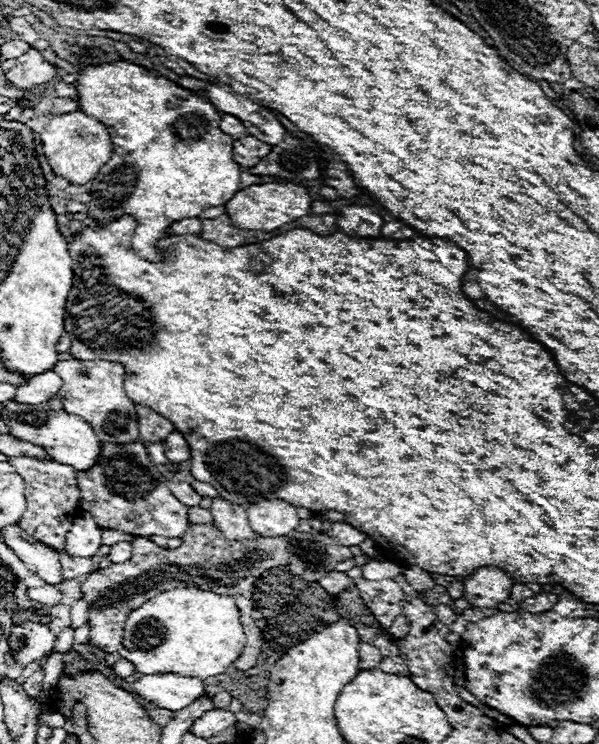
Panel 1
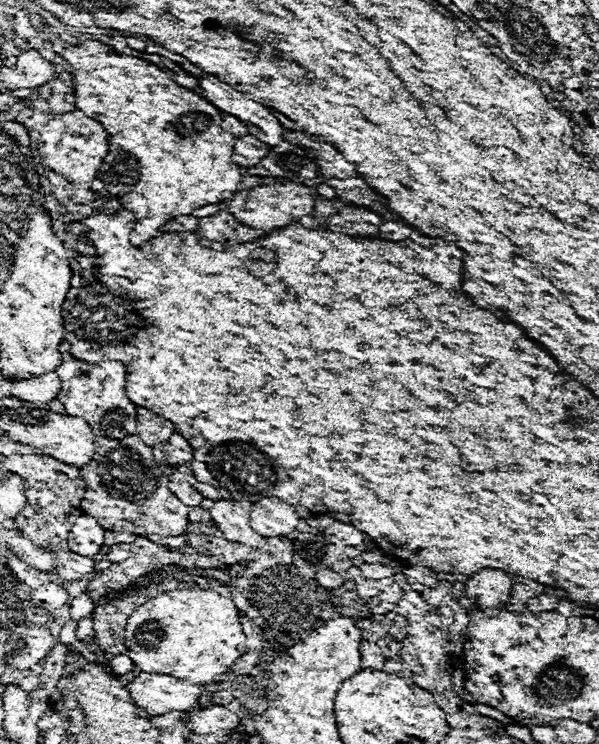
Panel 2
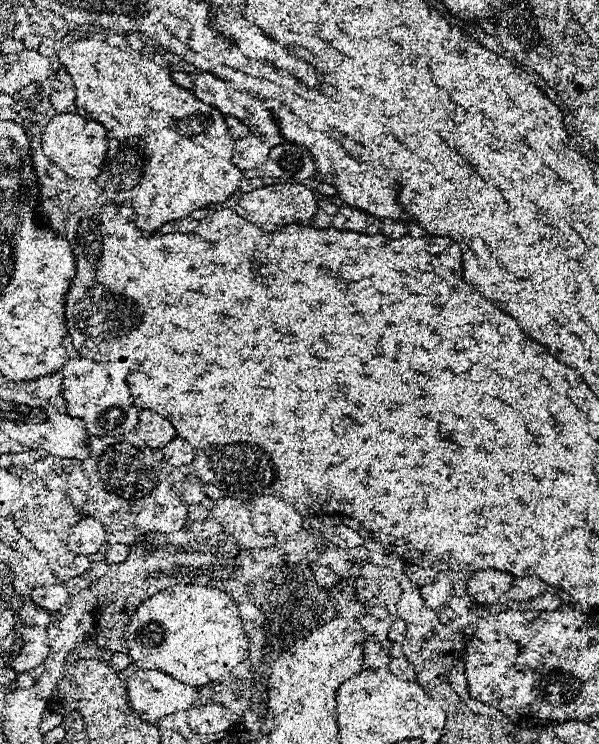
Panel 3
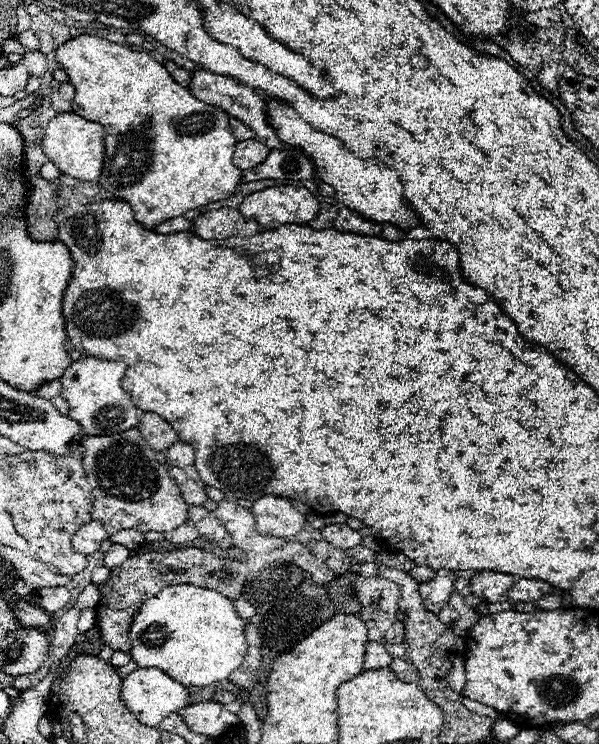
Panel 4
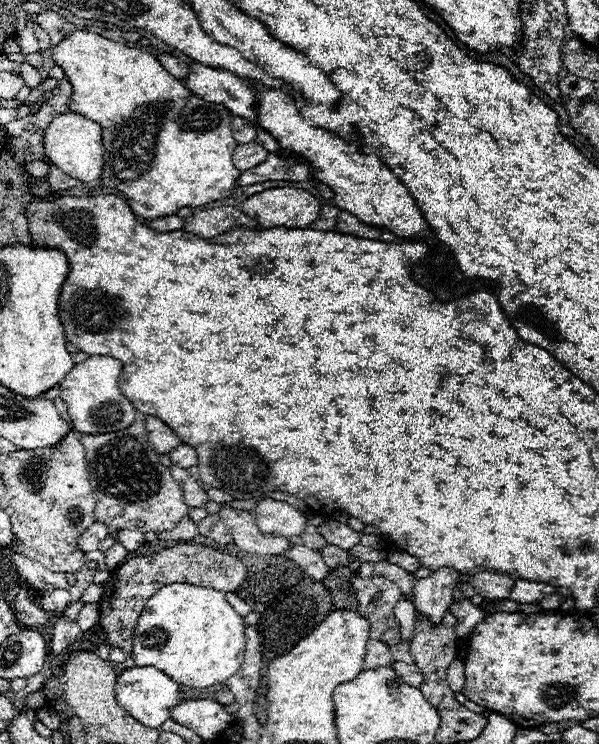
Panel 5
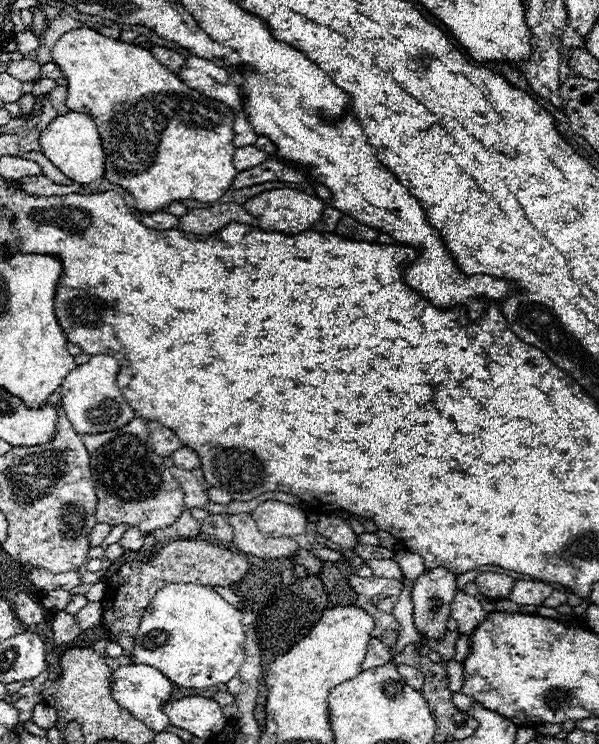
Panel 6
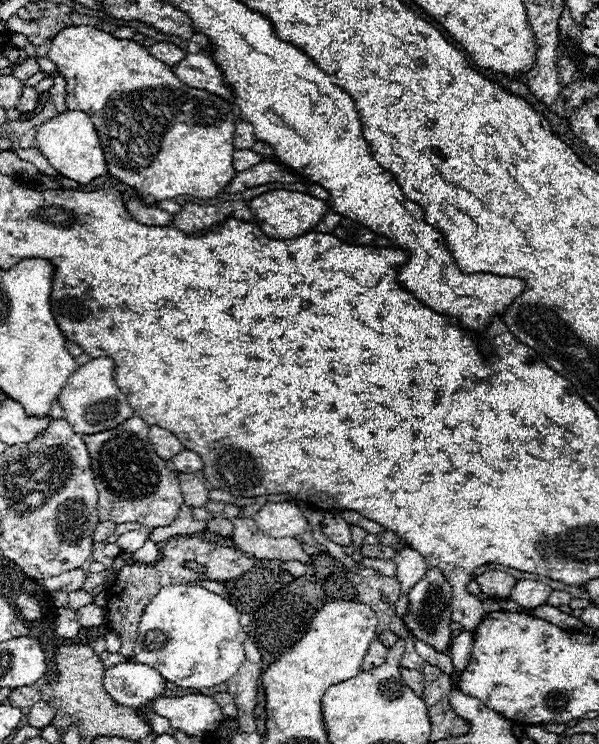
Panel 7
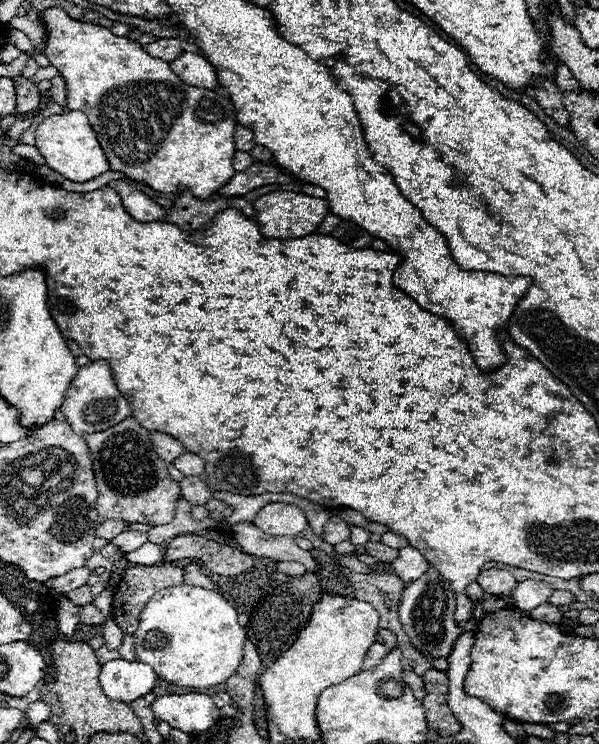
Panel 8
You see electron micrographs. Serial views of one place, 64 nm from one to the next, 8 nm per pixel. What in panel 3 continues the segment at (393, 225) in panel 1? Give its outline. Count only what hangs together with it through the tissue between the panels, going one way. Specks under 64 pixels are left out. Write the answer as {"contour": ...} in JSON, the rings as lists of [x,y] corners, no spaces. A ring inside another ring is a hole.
{"contour":[[[384,218],[384,220],[380,222],[380,230],[382,230],[382,234],[384,234],[386,238],[392,238],[392,240],[400,240],[402,236],[408,234],[406,226],[402,226],[402,224],[398,224],[398,222],[390,220],[390,218]]]}

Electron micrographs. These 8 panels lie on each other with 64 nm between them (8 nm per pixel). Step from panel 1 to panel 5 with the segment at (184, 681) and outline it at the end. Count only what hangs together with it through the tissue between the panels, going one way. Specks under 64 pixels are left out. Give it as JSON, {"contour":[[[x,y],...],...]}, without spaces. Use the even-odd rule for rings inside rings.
{"contour":[[[136,666],[136,668],[124,670],[118,676],[116,700],[140,724],[146,724],[148,728],[160,728],[170,718],[170,708],[182,704],[182,690],[180,690],[180,684],[170,680],[162,670],[154,666],[142,666],[142,668]]]}

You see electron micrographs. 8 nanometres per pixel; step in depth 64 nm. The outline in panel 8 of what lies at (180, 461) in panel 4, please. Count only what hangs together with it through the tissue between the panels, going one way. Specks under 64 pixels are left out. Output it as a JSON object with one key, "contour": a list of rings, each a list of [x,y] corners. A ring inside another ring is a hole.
{"contour":[[[184,452],[174,462],[174,468],[178,468],[184,476],[200,476],[204,474],[204,460],[192,452]]]}

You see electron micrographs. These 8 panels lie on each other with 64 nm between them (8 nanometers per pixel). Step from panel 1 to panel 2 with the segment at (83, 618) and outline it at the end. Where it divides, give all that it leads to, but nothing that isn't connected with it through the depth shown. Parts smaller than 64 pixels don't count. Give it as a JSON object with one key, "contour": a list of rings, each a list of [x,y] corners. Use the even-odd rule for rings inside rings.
{"contour":[[[82,592],[80,596],[76,596],[76,598],[72,598],[70,600],[70,616],[72,616],[72,620],[79,621],[82,618],[88,618],[92,616],[92,612],[94,611],[94,602],[90,600],[90,596],[88,596],[88,592]]]}

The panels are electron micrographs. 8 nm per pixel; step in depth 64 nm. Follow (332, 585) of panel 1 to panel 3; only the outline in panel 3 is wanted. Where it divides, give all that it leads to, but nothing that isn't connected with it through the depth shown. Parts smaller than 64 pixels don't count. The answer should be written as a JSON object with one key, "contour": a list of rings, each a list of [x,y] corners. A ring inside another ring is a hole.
{"contour":[[[316,564],[314,566],[314,580],[322,586],[328,586],[328,584],[336,584],[340,580],[340,576],[336,572],[332,572],[328,566],[324,564]]]}

